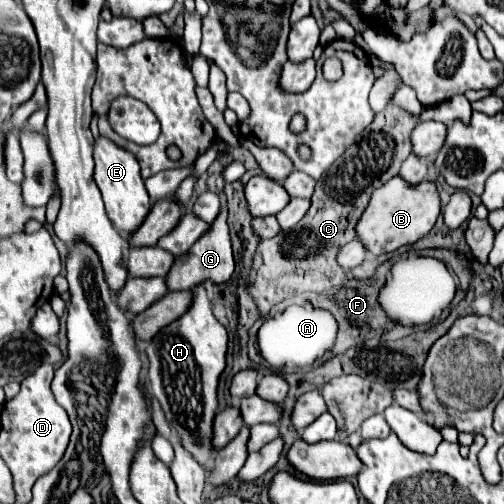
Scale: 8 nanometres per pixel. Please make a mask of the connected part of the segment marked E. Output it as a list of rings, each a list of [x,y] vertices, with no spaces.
[[[100,136],[96,140],[94,160],[96,160],[94,180],[102,192],[108,218],[112,220],[112,224],[116,226],[118,232],[134,234],[142,226],[144,216],[148,216],[148,212],[152,210],[152,198],[148,196],[144,178],[140,176],[138,160],[132,154],[124,152],[122,148],[116,148],[116,144],[112,144],[110,140],[104,140],[104,136]]]

